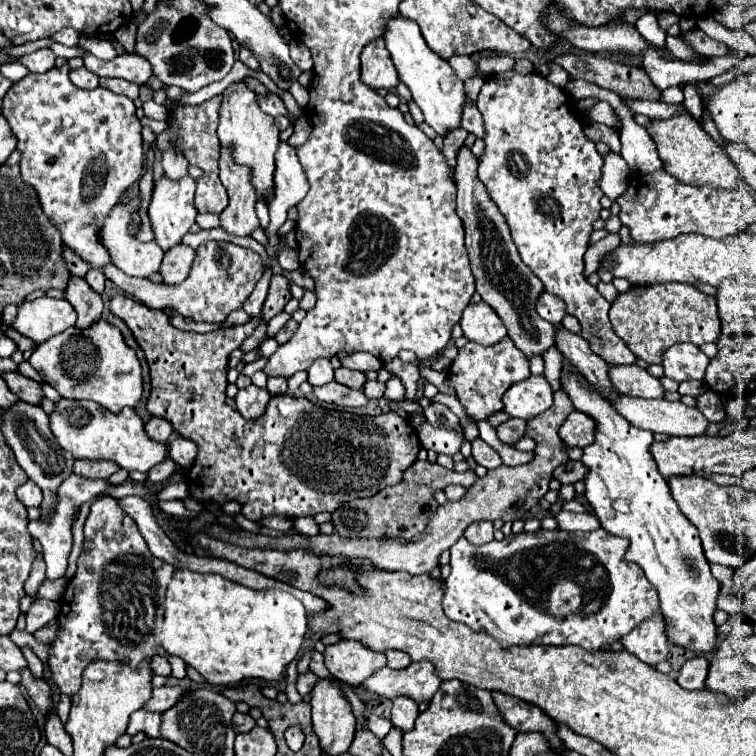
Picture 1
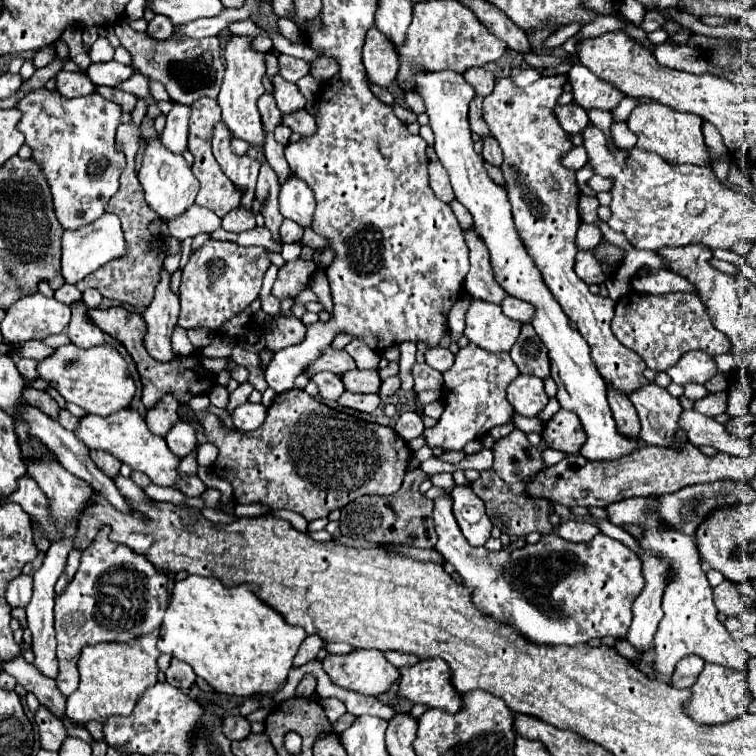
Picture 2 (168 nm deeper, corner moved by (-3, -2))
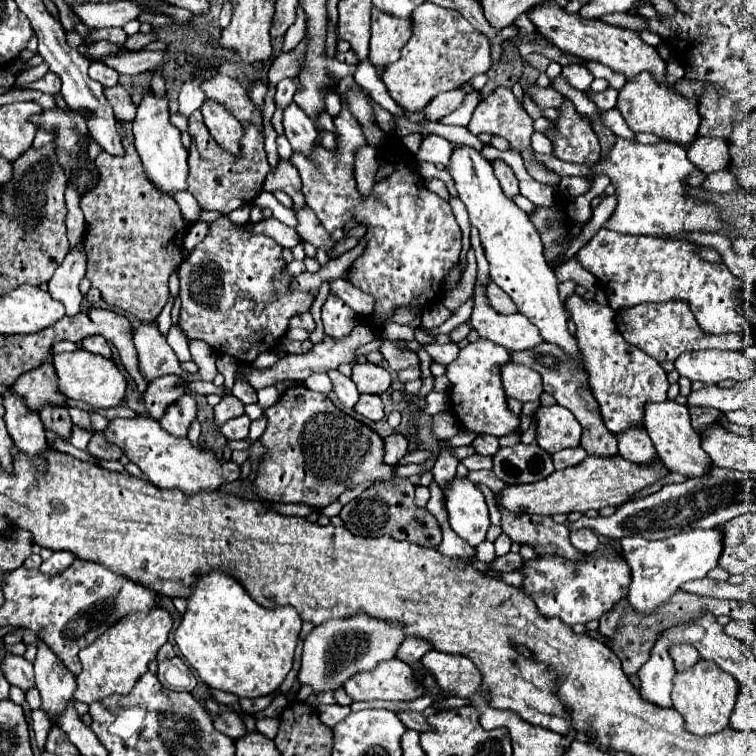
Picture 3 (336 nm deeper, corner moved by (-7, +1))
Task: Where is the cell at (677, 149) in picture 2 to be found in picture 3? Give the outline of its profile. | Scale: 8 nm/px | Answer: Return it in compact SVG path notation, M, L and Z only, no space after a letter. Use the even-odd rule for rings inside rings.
M669 60L663 82L655 80L649 72L641 72L625 82L625 86L619 90L615 108L621 112L621 116L625 118L627 126L633 132L651 132L651 134L657 134L661 138L667 138L671 142L681 142L681 144L687 144L697 138L697 128L701 122L697 114L697 102L695 100L689 102L685 96L681 96L673 88L675 82L683 78L683 74L685 74L683 66L675 60Z

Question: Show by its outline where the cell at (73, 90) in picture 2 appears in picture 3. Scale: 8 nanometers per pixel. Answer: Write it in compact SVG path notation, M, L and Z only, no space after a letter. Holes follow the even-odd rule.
M47 72L41 80L35 80L23 88L29 88L29 90L39 90L39 92L49 92L49 94L57 94L59 92L59 78L55 78L55 74Z

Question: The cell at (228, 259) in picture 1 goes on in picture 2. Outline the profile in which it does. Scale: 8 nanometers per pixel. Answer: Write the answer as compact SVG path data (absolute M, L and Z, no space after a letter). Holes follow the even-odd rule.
M205 241L203 247L193 251L189 263L183 269L183 281L179 289L181 297L181 315L179 325L185 329L205 327L213 333L219 333L221 325L247 309L261 289L263 275L271 265L265 247L241 247L231 241Z

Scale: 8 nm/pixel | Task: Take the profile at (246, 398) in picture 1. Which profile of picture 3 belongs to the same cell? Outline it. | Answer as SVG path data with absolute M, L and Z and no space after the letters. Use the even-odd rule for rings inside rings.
M243 414L239 418L233 418L233 420L225 422L219 430L227 440L245 440L247 434L249 434L249 424L251 424L249 416Z

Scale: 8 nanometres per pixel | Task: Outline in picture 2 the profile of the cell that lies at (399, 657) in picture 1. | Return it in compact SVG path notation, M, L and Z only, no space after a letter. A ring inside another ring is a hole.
M387 651L387 653L385 653L385 659L387 659L391 665L395 665L397 669L401 669L401 667L411 667L411 665L415 665L415 663L419 661L415 655L401 653L401 651Z

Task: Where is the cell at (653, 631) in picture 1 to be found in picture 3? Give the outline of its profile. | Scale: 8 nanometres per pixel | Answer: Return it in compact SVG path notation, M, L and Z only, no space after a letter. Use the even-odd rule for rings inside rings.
M717 526L709 530L703 528L687 530L665 540L625 536L621 542L621 552L631 568L627 600L635 606L635 610L651 614L659 604L665 604L667 598L671 598L671 594L675 594L683 582L705 578L707 572L717 566L721 550L723 550L723 532Z

